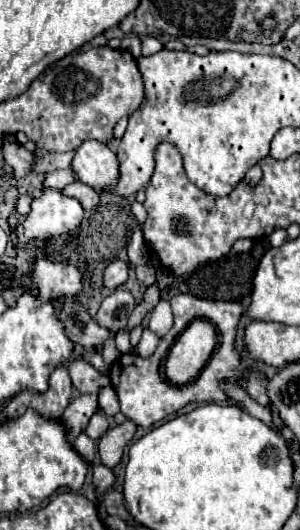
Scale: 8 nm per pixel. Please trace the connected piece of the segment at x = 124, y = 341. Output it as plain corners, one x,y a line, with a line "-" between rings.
118,331
114,341
116,341
116,349
120,353
128,353
132,349
132,345
130,345
130,331

